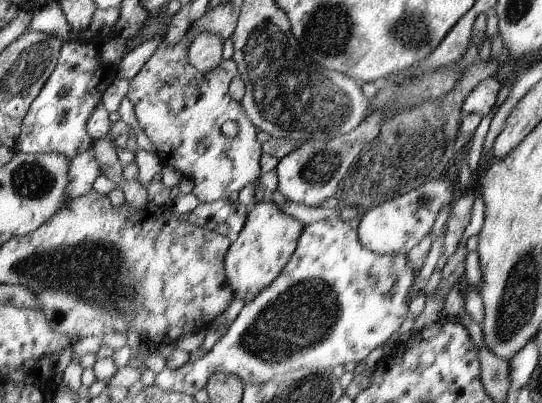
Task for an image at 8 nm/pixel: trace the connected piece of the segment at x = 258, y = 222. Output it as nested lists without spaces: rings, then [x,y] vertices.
[[[269,198],[255,205],[247,214],[242,231],[237,239],[231,242],[225,255],[224,269],[227,282],[235,291],[234,299],[244,303],[254,300],[280,275],[294,255],[304,227],[300,221],[284,214],[281,207]]]

